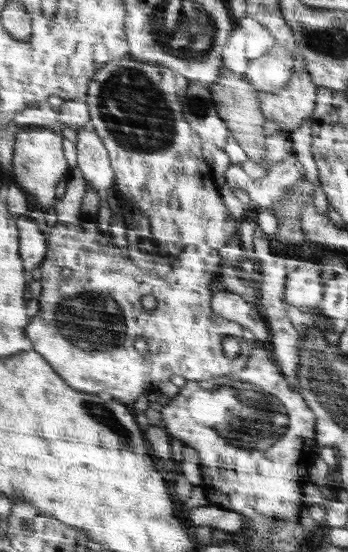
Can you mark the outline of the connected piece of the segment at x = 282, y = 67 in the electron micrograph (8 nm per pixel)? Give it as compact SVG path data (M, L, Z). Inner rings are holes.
M275 43L266 55L250 61L250 69L244 75L258 93L261 89L266 92L284 89L293 75L292 56L285 47Z

